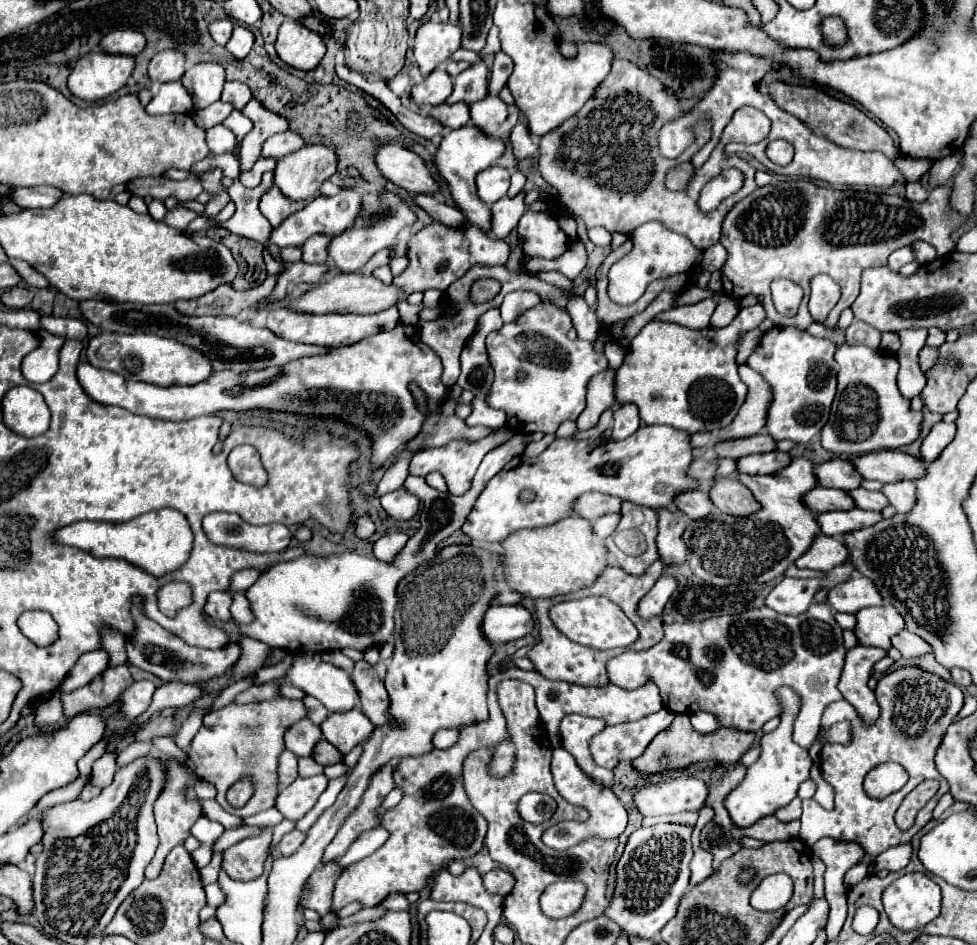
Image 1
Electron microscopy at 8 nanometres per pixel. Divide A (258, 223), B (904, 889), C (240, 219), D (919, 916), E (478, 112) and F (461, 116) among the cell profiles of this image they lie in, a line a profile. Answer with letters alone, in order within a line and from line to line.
A C
B D
E
F

